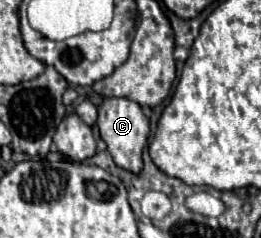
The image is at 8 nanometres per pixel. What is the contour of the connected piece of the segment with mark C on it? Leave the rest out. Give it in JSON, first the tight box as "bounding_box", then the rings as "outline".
{"bounding_box":[97,97,149,175],"outline":[[[123,97],[103,99],[103,103],[99,105],[97,127],[101,131],[101,139],[107,143],[107,151],[111,153],[115,165],[137,175],[143,169],[141,153],[143,153],[143,147],[145,147],[147,137],[149,137],[149,121],[143,115],[141,107],[135,101],[123,99]]]}

